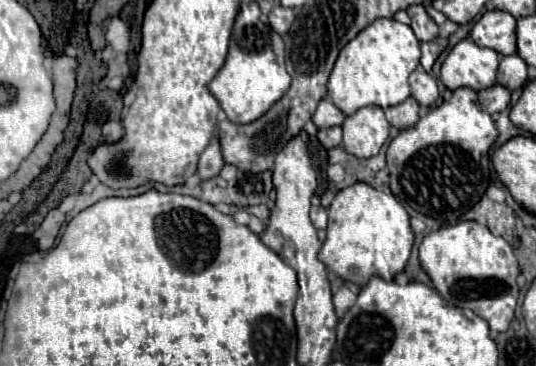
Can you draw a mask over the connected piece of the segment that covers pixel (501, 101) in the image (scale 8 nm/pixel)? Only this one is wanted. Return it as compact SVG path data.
M493 85L489 89L479 91L479 105L489 115L501 113L505 107L509 107L509 91L503 85Z

